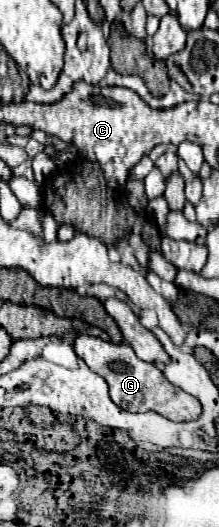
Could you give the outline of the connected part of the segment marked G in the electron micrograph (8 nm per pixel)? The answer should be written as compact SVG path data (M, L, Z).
M79 334L75 338L75 354L93 370L97 372L101 378L105 378L105 382L109 384L109 396L111 400L127 410L127 412L157 412L173 422L187 422L187 420L197 420L201 414L201 404L197 398L193 398L191 394L183 392L181 388L175 388L173 384L167 382L167 378L163 376L163 372L149 362L143 362L135 356L133 348L127 344L113 344L113 342L105 342L101 338L95 336L87 336L87 334Z

